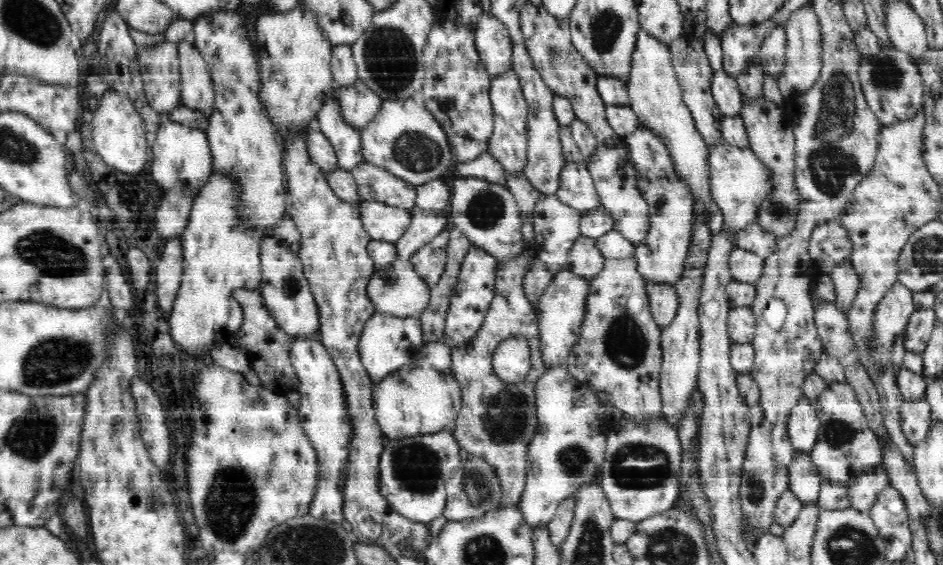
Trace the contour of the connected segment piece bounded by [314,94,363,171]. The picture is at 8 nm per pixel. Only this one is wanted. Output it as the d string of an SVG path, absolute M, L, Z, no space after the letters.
M335 94L318 111L314 128L324 134L333 146L337 168L351 171L363 162L360 129L343 119Z

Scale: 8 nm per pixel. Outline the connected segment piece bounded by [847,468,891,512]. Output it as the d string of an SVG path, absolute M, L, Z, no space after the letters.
M874 468L874 470L876 472L868 472L868 476L862 475L858 479L852 479L852 484L847 486L851 507L857 511L869 511L881 492L887 487L891 487L886 472L882 472L878 468Z

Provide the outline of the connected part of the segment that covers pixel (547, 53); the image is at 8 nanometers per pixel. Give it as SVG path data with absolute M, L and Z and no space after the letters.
M529 2L520 12L520 30L524 35L524 46L528 49L533 67L553 94L570 100L576 118L588 125L599 145L610 146L620 142L622 138L609 125L605 115L606 104L597 91L597 80L600 76L574 48L569 22L551 15L544 6L534 6Z

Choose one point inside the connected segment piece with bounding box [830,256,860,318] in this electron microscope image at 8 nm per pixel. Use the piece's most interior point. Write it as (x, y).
(846, 282)

